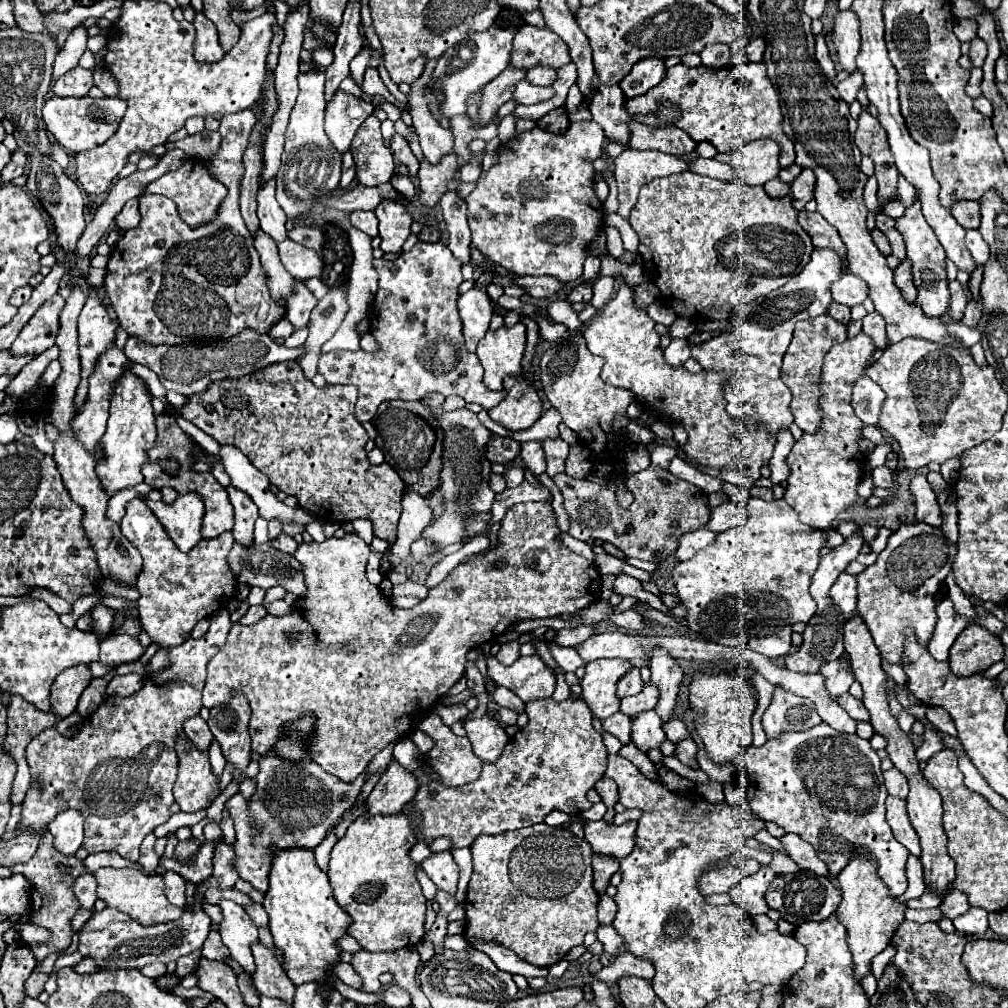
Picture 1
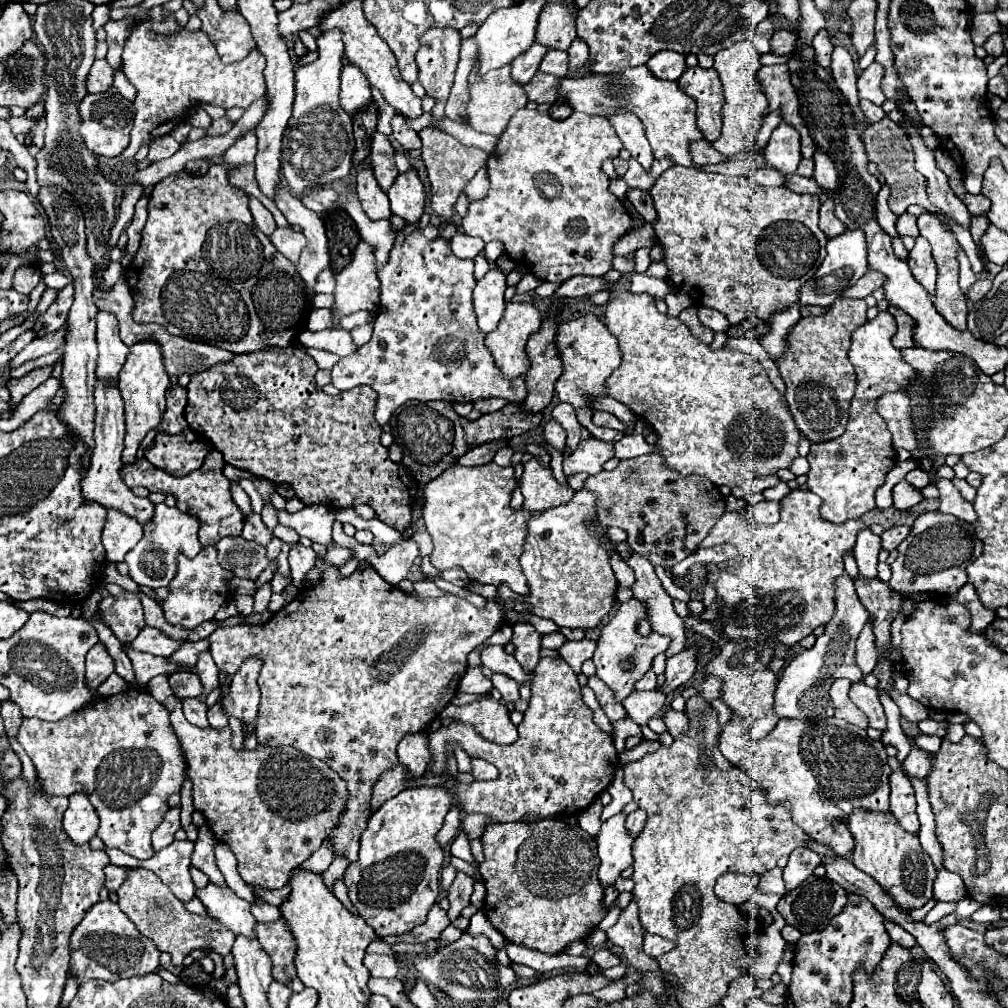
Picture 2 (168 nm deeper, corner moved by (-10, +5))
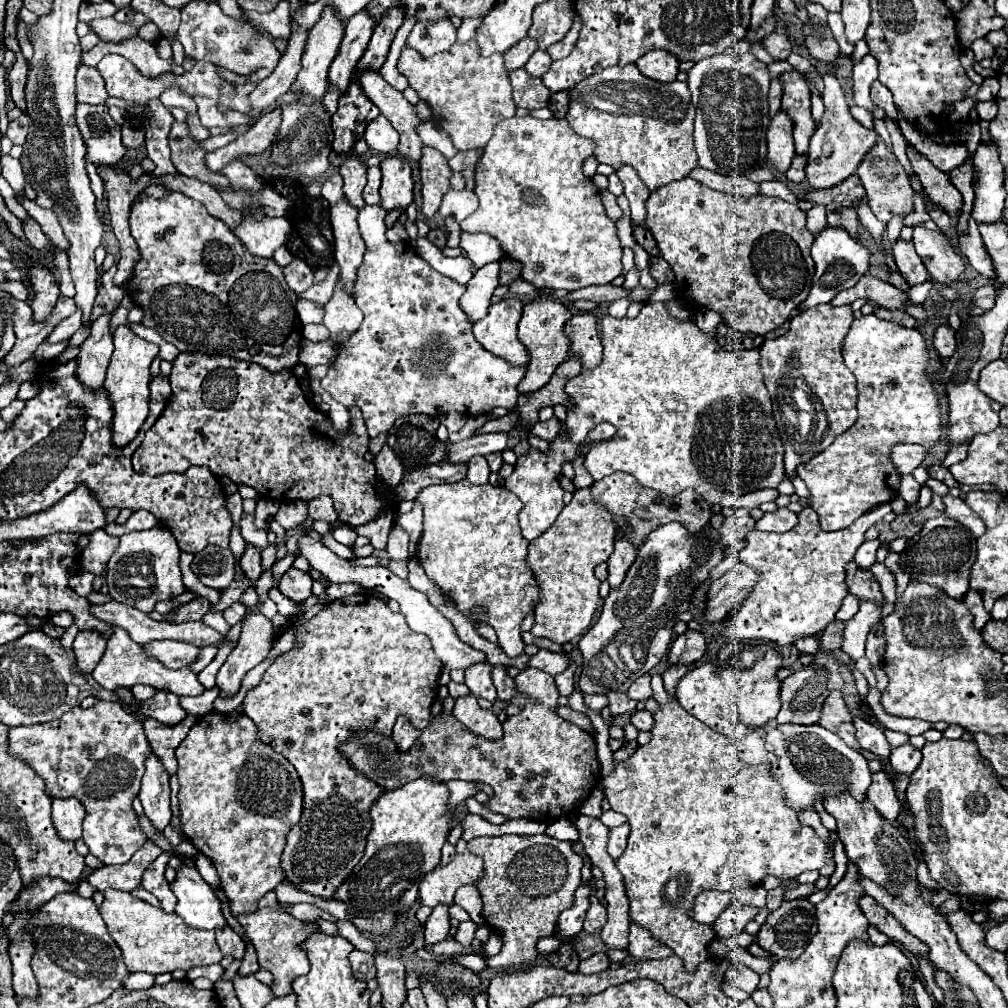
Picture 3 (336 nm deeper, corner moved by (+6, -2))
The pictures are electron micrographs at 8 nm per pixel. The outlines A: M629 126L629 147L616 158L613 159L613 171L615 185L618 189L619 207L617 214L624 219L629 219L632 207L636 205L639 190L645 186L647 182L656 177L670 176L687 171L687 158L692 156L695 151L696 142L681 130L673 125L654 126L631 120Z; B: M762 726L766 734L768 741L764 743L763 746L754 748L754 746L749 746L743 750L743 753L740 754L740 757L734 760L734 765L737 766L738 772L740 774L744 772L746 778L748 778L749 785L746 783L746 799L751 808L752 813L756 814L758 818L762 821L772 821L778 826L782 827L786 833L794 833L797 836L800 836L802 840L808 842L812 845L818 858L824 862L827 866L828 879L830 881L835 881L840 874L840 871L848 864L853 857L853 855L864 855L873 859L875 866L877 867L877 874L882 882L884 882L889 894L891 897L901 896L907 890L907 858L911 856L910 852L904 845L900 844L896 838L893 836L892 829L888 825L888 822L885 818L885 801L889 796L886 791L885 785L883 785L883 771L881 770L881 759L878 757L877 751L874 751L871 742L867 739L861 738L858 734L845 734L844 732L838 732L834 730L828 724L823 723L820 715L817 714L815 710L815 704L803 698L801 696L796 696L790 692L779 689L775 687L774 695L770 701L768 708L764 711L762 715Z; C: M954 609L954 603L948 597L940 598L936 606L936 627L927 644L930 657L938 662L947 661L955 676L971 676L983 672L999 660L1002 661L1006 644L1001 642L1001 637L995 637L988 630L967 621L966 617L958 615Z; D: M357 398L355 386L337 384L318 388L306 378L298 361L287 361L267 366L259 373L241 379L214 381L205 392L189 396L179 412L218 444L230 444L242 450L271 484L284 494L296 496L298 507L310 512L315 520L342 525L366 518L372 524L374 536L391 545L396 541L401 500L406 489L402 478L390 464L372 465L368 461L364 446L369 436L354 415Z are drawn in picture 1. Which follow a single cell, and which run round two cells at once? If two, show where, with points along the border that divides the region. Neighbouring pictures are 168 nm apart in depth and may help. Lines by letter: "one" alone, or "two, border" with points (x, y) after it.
A: two, border (629, 147), (653, 149), (685, 157)
B: two, border (822, 723), (818, 723), (803, 731), (785, 731), (768, 741)
C: two, border (969, 623), (961, 630), (949, 648), (947, 660)
D: one

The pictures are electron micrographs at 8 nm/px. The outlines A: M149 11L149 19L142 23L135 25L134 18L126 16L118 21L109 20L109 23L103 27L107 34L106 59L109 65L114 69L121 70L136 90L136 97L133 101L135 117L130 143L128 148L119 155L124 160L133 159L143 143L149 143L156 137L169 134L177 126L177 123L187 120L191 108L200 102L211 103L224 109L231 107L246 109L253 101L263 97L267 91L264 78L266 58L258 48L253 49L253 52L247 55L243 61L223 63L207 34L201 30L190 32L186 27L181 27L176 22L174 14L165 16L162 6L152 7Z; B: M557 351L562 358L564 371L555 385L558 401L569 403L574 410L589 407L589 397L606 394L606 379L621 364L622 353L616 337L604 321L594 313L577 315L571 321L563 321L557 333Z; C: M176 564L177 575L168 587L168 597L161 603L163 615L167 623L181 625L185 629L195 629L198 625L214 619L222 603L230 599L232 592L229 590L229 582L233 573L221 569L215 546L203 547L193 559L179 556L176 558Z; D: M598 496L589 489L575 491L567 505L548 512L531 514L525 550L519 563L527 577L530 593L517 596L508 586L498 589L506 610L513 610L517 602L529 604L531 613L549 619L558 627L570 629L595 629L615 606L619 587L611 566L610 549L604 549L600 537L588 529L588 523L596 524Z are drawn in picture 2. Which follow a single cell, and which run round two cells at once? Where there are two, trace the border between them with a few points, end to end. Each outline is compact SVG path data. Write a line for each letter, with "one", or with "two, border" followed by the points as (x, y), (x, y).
A: two, border (135, 25), (122, 46), (120, 53), (121, 69)
B: one
C: one
D: one

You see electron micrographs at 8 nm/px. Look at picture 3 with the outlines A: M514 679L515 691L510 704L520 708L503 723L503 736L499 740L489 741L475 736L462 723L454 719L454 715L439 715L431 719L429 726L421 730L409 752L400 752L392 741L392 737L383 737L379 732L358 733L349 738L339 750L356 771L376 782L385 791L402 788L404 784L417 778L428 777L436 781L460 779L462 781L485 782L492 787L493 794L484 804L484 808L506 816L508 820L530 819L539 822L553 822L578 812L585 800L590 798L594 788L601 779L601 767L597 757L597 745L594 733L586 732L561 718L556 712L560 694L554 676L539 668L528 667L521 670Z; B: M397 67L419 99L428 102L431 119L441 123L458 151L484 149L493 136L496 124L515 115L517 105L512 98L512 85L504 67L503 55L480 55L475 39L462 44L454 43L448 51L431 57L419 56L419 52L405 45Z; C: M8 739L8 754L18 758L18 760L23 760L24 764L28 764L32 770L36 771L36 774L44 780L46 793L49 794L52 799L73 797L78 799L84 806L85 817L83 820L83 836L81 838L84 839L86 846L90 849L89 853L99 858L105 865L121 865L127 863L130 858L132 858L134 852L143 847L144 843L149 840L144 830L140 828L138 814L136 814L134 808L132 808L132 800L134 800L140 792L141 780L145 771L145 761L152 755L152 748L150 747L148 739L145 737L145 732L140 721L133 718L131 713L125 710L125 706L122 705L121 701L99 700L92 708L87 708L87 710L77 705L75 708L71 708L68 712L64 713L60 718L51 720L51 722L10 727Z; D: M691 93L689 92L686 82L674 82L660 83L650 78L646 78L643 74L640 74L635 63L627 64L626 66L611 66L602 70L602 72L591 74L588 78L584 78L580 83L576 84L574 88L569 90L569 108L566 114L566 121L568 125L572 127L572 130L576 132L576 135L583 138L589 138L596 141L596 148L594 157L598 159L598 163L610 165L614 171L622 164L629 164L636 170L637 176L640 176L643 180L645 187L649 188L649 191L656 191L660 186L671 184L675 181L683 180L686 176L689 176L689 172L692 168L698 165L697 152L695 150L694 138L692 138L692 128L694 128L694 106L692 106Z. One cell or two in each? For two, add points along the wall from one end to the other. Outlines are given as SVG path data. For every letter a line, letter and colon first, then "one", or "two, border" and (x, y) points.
A: one
B: one
C: one
D: one

